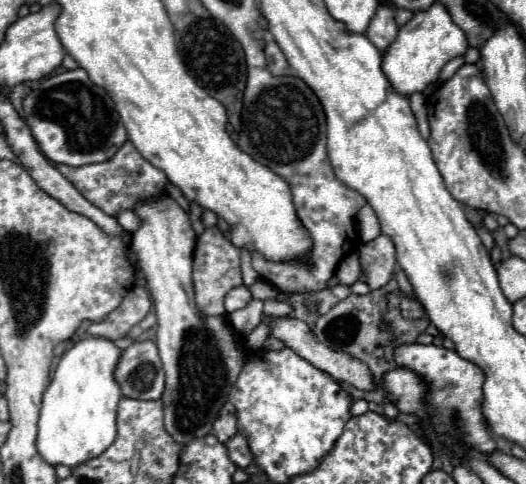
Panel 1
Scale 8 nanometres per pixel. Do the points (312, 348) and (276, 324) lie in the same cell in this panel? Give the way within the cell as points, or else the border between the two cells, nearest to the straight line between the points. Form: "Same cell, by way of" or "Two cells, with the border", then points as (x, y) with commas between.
Same cell, by way of (296, 335)

